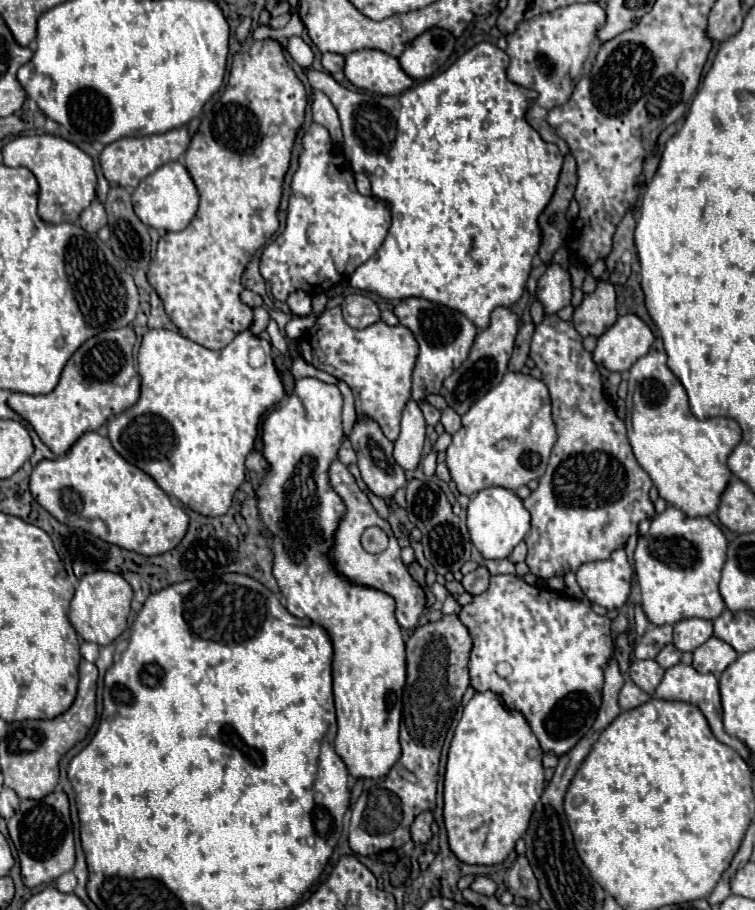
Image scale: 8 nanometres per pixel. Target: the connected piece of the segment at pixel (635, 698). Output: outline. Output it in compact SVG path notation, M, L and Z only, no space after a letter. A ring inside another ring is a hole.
M626 680L626 684L620 690L618 702L620 702L622 710L632 710L632 708L636 708L636 706L648 702L648 700L650 700L650 696L644 690L640 690L632 680Z

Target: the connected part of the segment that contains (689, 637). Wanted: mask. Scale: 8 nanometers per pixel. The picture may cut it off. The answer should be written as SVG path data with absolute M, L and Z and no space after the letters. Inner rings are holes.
M686 618L674 626L674 646L682 652L694 652L712 636L712 622L702 618Z

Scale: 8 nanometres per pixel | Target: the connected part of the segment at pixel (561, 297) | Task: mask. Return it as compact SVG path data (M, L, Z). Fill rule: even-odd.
M550 266L538 280L536 298L544 306L544 314L556 314L568 306L572 298L570 274L560 266Z

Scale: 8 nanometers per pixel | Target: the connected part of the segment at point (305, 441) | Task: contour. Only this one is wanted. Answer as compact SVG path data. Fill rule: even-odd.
M300 378L295 383L294 392L276 406L262 424L262 452L270 462L270 472L264 476L256 496L262 522L272 532L274 576L288 602L288 612L322 626L334 646L332 672L338 716L334 748L354 778L384 778L400 758L398 734L402 720L402 688L406 682L406 652L402 630L394 618L394 598L374 588L350 584L336 574L328 558L328 550L334 546L338 520L346 510L328 482L328 466L342 444L342 408L343 396L336 384L326 384L318 378Z

